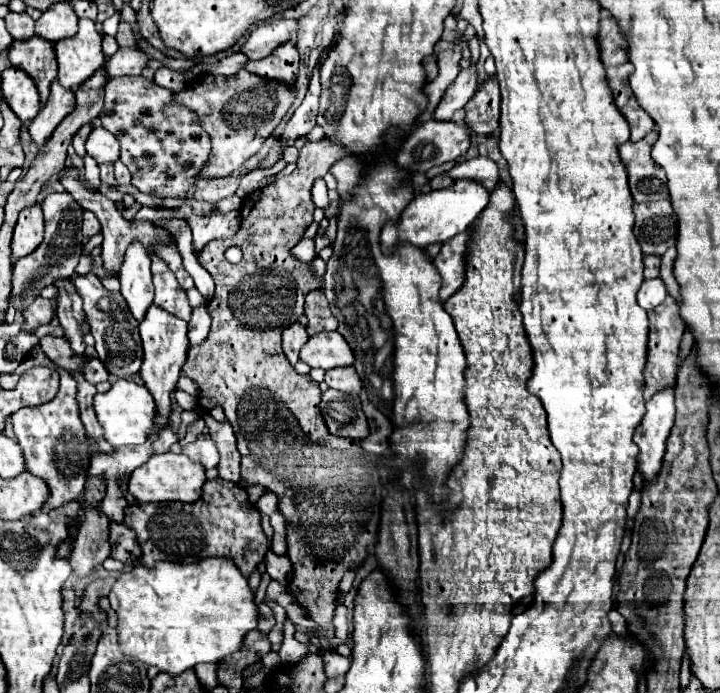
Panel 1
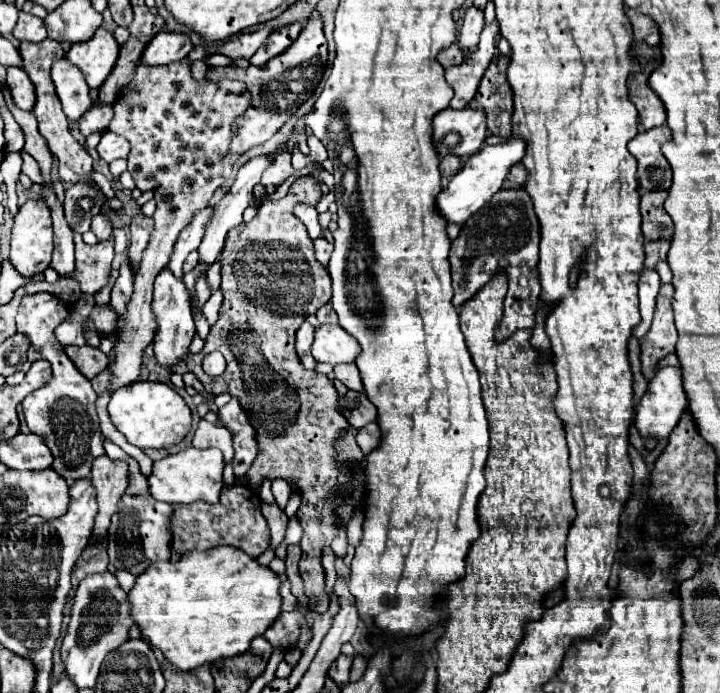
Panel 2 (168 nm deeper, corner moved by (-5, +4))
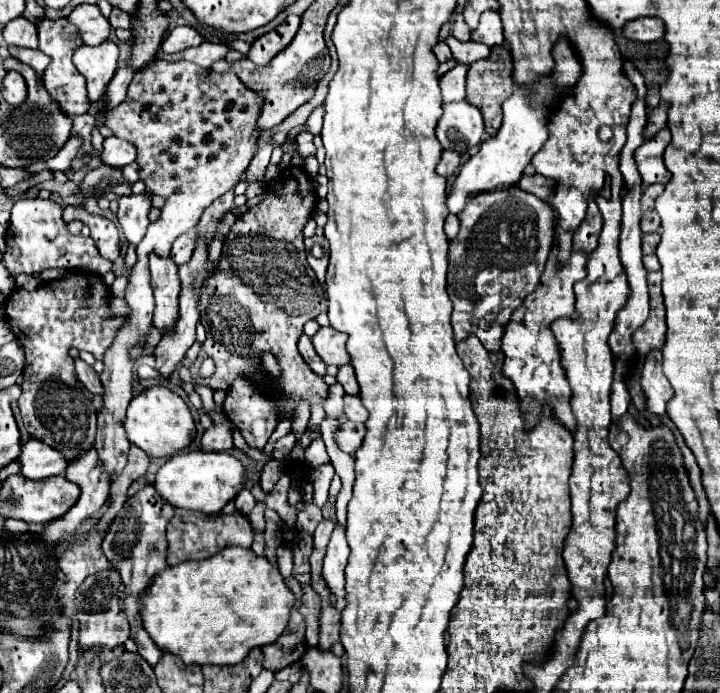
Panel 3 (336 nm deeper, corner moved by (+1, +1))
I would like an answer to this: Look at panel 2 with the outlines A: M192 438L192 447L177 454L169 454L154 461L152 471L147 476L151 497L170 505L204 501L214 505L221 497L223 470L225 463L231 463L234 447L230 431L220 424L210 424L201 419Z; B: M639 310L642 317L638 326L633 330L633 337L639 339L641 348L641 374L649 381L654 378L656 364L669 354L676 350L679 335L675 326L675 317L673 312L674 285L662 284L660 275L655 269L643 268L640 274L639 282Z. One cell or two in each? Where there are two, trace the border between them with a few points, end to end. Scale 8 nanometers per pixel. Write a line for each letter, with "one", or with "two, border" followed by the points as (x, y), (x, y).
A: two, border (192, 447), (216, 447), (221, 452), (224, 463)
B: two, border (662, 284), (655, 297), (654, 311), (649, 327), (638, 338)

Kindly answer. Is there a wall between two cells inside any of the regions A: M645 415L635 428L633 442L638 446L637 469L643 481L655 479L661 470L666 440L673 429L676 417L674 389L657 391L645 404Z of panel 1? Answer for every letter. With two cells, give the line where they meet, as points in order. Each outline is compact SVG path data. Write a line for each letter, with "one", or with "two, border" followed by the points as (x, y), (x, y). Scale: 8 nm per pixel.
A: one

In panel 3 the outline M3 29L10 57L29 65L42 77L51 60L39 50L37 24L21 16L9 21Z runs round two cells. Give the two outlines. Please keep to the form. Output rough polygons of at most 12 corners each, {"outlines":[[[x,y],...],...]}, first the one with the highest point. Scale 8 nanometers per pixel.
{"outlines":[[[21,16],[3,29],[7,46],[39,49],[37,24]],[[7,46],[10,57],[43,76],[50,57],[39,49]]]}

